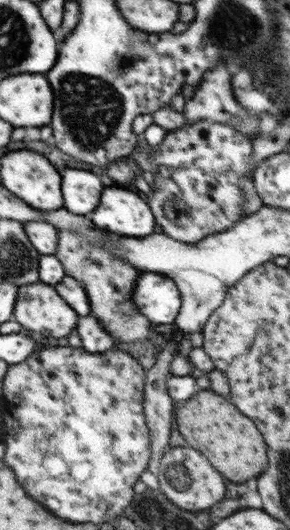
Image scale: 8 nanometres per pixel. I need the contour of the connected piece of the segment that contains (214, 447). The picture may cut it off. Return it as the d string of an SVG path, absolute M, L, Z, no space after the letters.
M210 389L199 391L177 410L179 432L187 444L201 450L209 462L231 482L247 482L267 468L267 448L255 424L245 418L233 402Z

